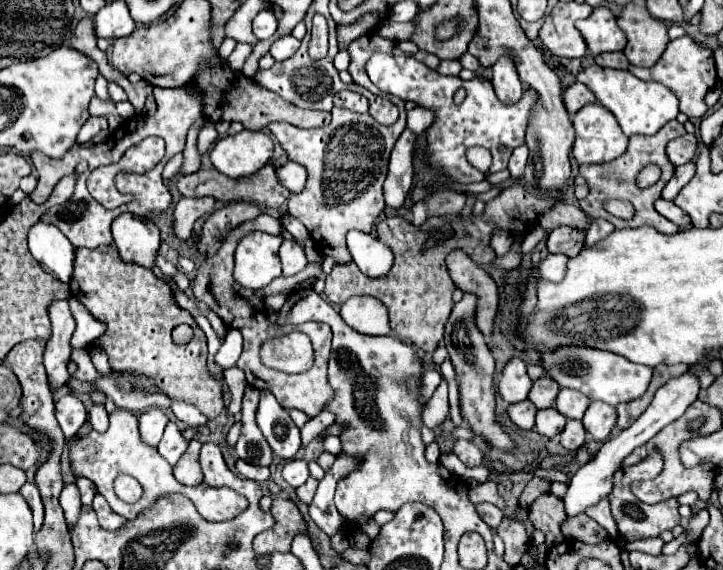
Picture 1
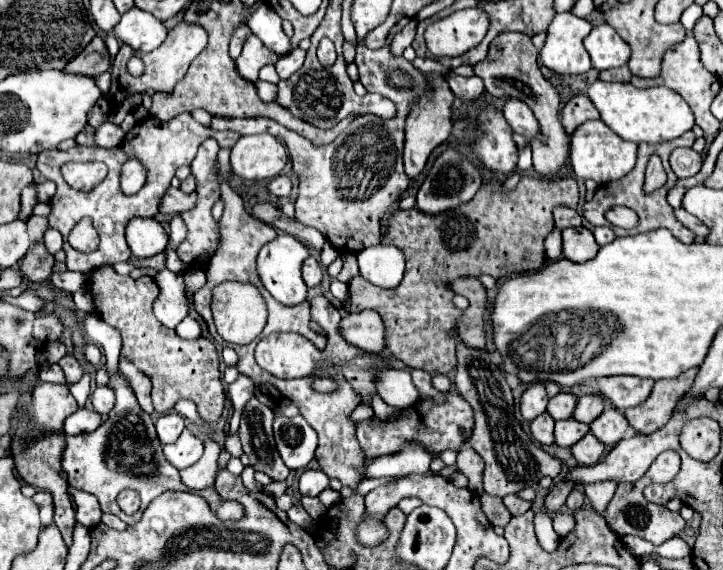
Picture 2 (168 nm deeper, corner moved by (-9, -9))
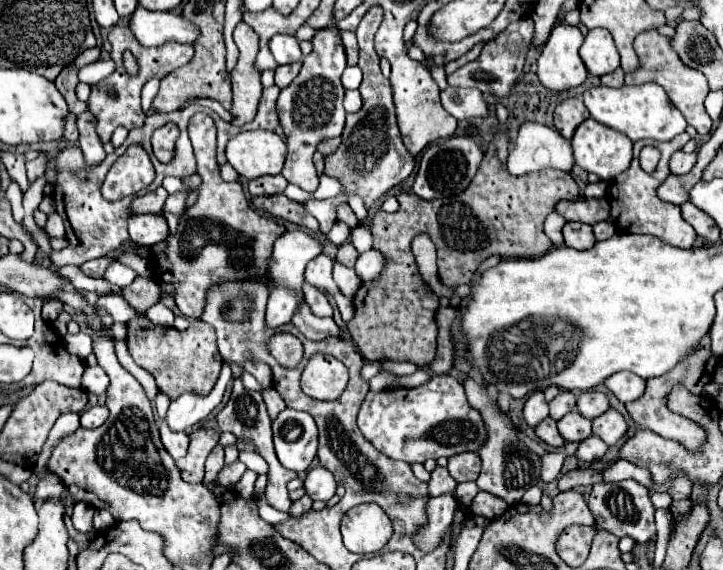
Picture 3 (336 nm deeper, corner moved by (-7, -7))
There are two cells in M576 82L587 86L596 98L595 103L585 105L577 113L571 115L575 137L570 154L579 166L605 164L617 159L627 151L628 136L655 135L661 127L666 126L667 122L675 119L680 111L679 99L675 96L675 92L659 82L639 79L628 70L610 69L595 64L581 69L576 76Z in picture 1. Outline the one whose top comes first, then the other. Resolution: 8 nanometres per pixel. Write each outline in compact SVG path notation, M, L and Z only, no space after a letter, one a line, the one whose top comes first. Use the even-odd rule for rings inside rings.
M595 64L581 69L576 82L587 86L595 94L596 102L611 111L625 136L655 135L667 122L675 119L680 111L675 92L659 82L639 79L628 70L610 69Z
M599 102L585 105L577 113L571 115L575 137L570 154L579 166L592 164L605 164L617 159L627 151L628 136L620 131L614 115L607 108L600 106Z

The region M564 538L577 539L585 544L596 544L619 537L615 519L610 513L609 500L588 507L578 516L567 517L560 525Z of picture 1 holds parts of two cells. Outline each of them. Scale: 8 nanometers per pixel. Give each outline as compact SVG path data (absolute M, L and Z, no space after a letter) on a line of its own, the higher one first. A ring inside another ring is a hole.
M600 499L599 503L592 505L592 507L588 507L585 515L588 515L593 521L596 521L601 528L605 529L606 533L608 533L612 539L617 539L617 537L619 537L616 521L610 513L608 499Z
M580 513L578 516L567 517L560 525L564 538L577 539L585 544L596 544L612 537L588 515Z

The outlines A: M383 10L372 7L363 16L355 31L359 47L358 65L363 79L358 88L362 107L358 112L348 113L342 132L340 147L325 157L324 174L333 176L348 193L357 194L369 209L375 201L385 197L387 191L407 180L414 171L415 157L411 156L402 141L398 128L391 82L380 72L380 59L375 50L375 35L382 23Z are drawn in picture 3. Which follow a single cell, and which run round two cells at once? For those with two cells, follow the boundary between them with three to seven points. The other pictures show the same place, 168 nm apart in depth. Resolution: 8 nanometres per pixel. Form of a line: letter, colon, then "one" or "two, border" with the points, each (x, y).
A: one

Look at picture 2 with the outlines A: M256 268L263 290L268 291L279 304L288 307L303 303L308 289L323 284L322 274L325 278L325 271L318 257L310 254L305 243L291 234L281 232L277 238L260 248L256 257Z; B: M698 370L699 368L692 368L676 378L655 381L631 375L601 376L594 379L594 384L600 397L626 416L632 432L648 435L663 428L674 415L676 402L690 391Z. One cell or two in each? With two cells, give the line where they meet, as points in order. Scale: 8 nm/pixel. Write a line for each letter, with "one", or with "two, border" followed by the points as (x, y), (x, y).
A: two, border (309, 253), (300, 267), (301, 278), (308, 288)
B: two, border (655, 381), (644, 401), (628, 407), (622, 412)

